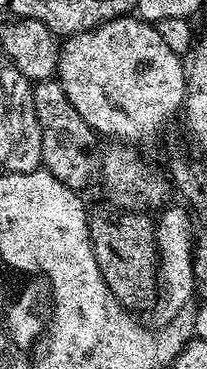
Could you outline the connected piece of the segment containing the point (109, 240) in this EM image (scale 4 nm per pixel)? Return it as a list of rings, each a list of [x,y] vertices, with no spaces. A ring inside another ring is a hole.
[[[103,204],[89,211],[90,243],[96,256],[96,264],[108,284],[110,293],[127,308],[149,307],[158,290],[156,261],[158,257],[155,238],[155,219],[149,213],[119,210],[111,204]]]

